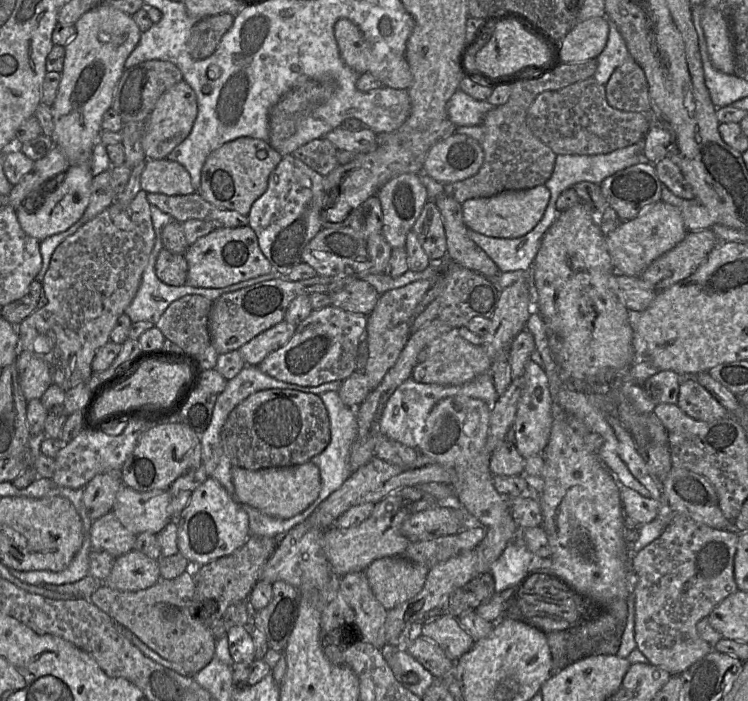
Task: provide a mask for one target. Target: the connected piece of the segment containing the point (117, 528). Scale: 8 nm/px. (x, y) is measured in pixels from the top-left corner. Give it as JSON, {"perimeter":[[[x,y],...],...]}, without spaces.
{"perimeter":[[[113,511],[94,521],[92,551],[106,551],[115,558],[134,550],[137,535],[128,530]]]}

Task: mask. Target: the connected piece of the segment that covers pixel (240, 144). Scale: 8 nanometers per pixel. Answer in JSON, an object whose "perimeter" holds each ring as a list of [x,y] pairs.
{"perimeter":[[[239,137],[211,152],[202,170],[198,193],[204,200],[220,208],[248,215],[253,202],[267,189],[268,178],[282,156],[268,142]]]}

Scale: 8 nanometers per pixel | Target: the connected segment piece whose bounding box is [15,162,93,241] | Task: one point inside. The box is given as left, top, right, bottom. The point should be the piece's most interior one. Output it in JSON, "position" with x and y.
{"position":[61,202]}

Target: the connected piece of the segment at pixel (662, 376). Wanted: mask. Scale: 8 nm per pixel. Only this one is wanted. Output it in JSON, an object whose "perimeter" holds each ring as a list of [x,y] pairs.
{"perimeter":[[[661,370],[649,377],[643,387],[657,404],[677,404],[682,376],[671,370]]]}

